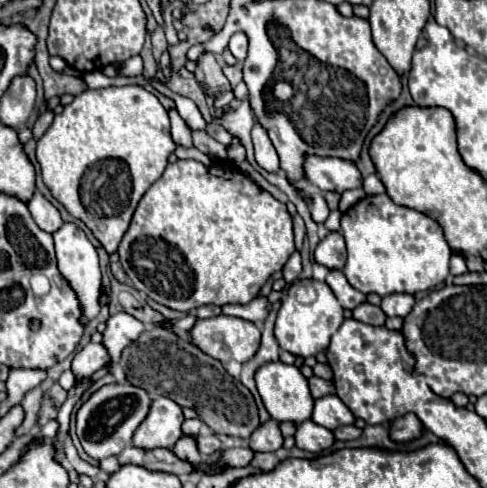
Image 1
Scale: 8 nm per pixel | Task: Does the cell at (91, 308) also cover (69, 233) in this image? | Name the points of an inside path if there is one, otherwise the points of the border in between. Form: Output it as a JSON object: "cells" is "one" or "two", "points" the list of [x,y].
{"cells":"one","points":[[82,284]]}

